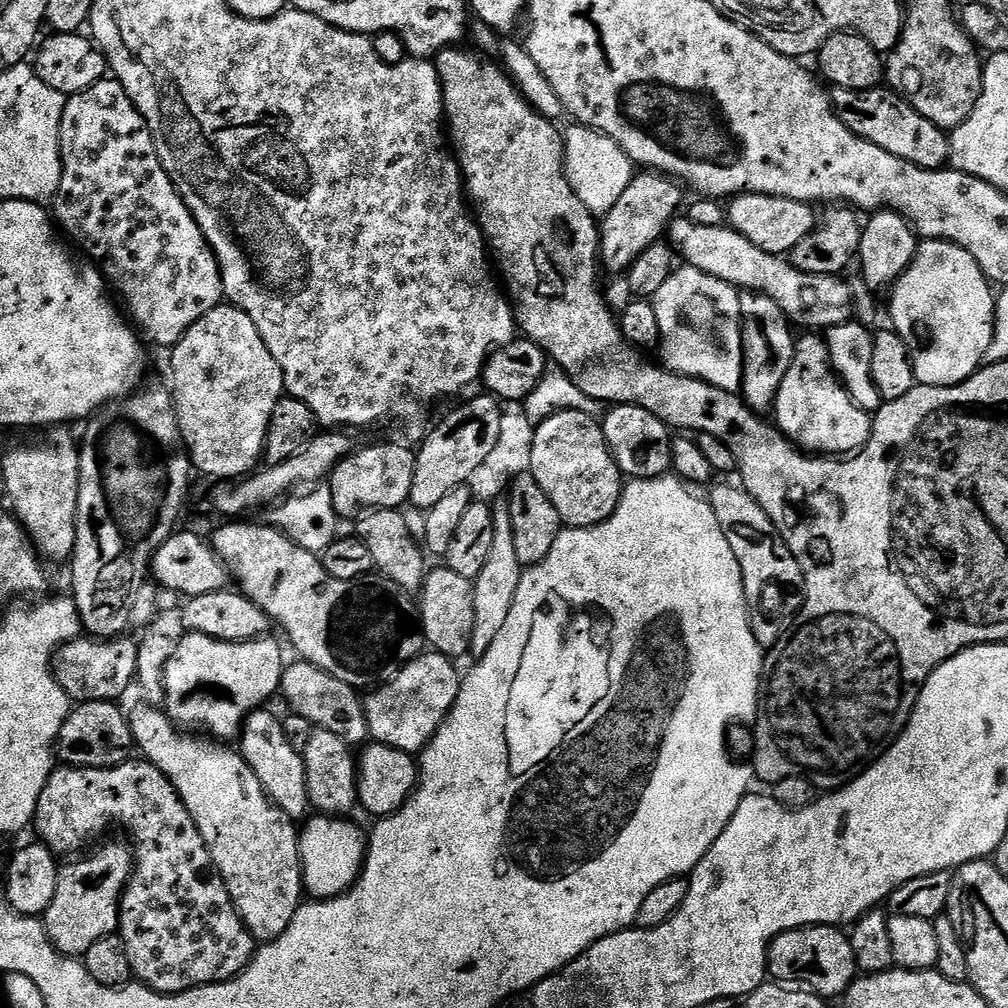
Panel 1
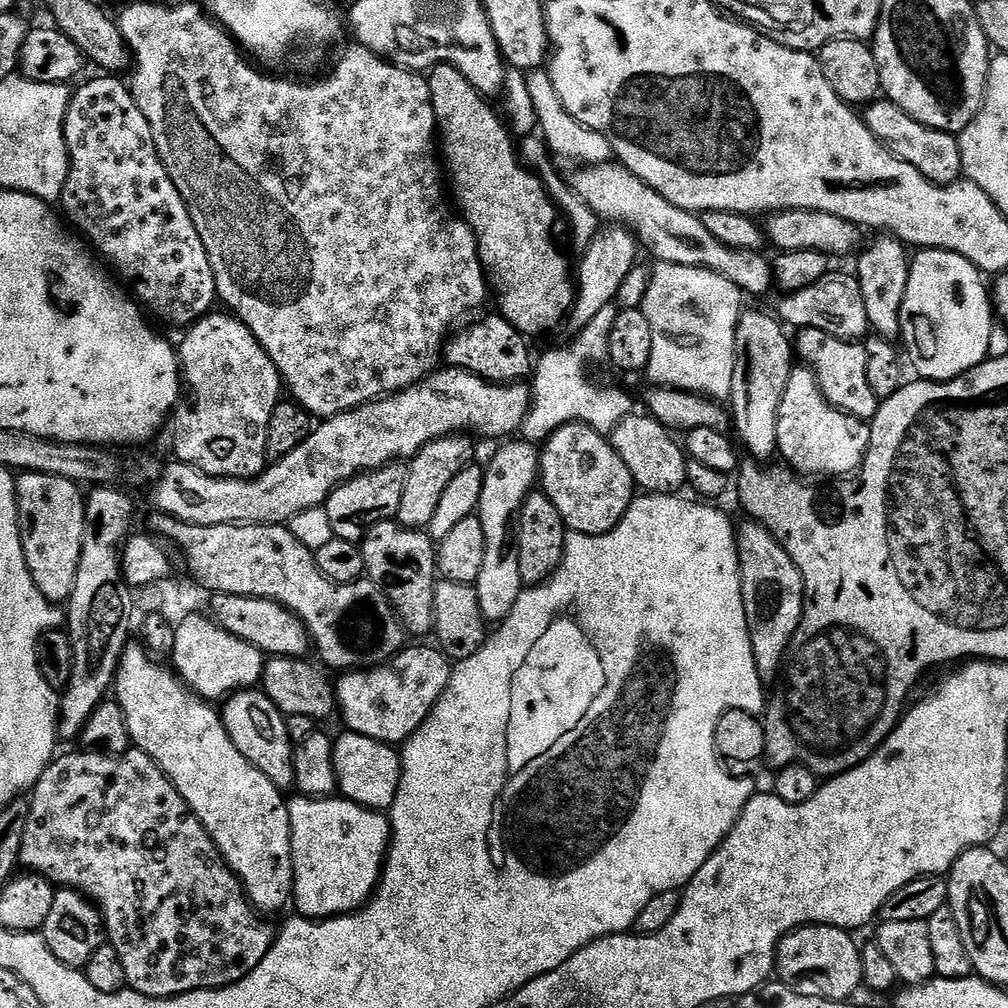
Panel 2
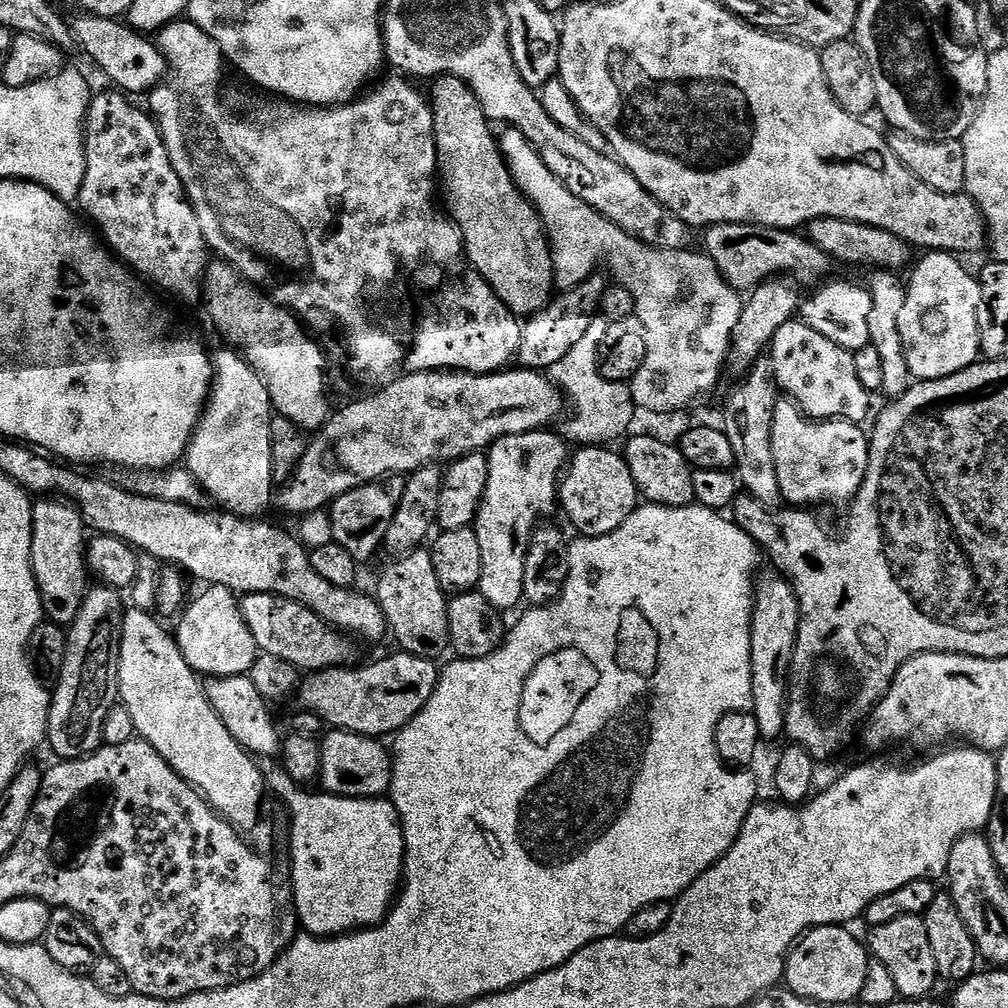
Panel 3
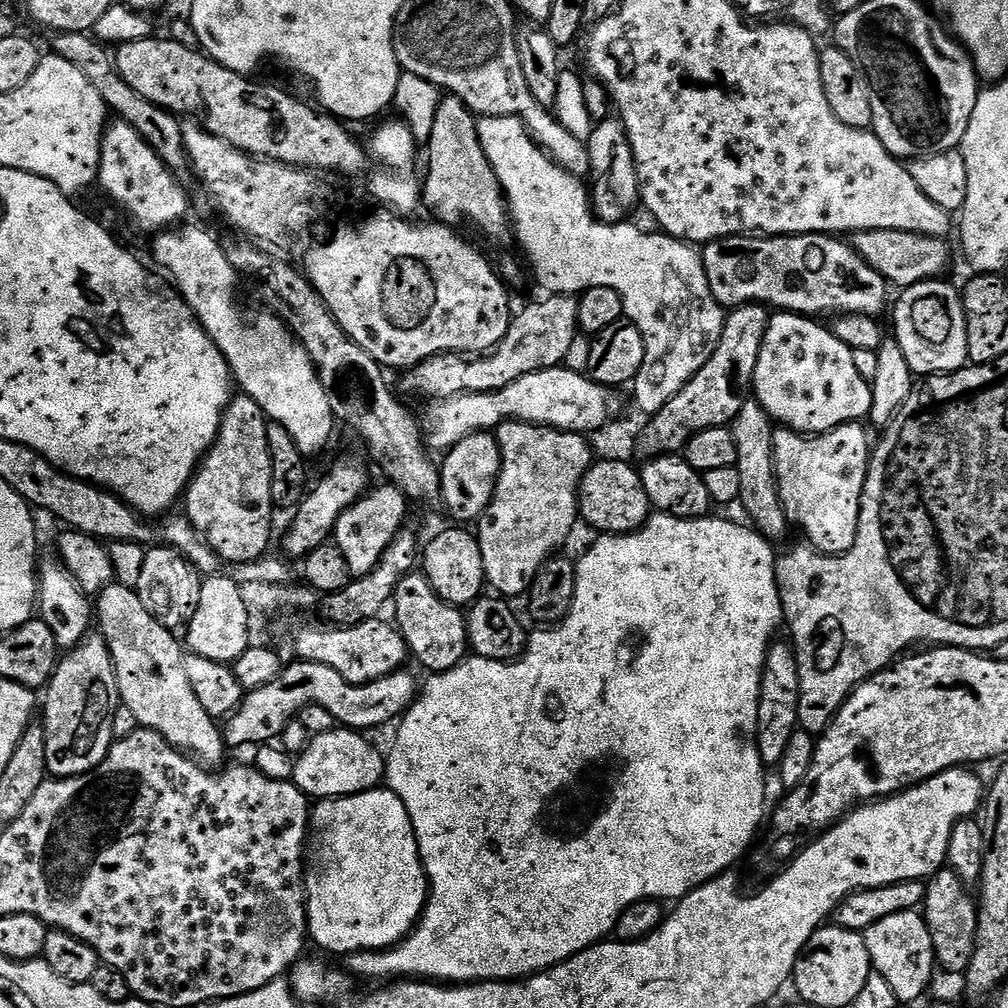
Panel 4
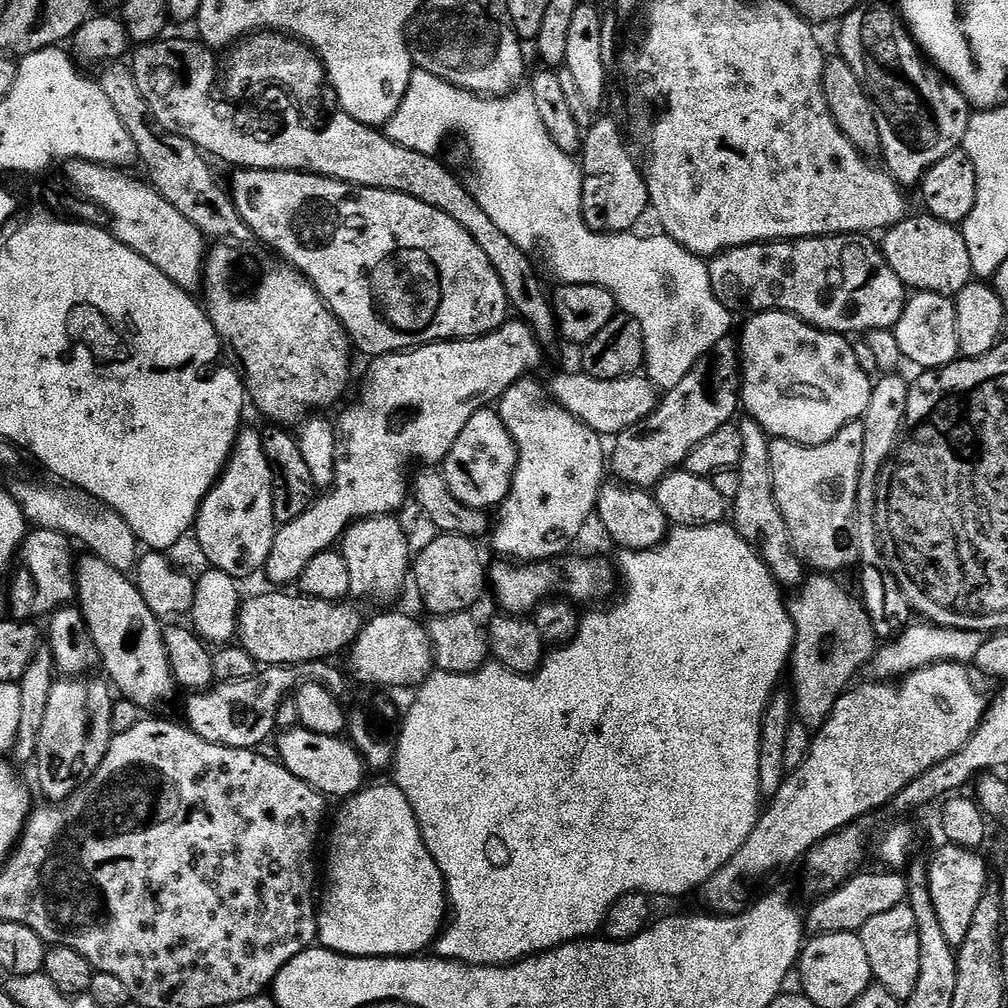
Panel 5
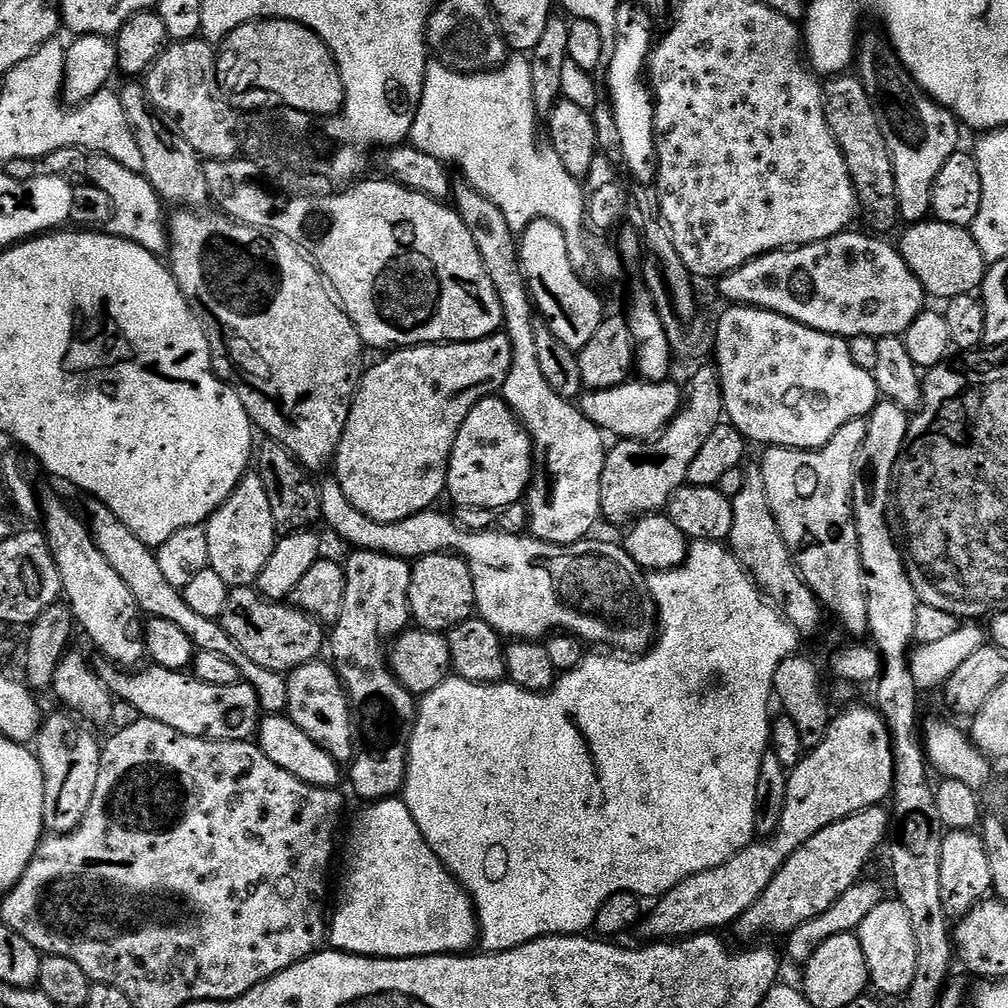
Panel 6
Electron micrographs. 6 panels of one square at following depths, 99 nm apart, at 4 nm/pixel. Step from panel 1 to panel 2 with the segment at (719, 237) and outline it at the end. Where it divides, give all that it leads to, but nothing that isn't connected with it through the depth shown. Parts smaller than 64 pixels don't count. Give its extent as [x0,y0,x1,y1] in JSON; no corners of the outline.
[570,162,869,342]

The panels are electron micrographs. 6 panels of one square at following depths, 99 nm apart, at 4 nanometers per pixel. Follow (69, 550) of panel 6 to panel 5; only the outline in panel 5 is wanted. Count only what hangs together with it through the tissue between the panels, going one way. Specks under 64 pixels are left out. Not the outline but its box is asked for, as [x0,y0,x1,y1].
[76,555,178,710]

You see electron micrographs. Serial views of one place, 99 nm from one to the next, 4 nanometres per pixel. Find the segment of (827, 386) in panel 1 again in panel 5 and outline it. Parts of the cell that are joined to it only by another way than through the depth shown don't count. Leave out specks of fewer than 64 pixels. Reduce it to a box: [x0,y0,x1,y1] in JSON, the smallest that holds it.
[768,422,863,574]

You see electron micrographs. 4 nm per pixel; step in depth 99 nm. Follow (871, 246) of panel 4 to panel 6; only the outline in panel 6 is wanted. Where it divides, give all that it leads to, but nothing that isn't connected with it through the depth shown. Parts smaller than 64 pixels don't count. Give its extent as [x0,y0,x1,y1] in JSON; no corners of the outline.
[898,218,990,302]

